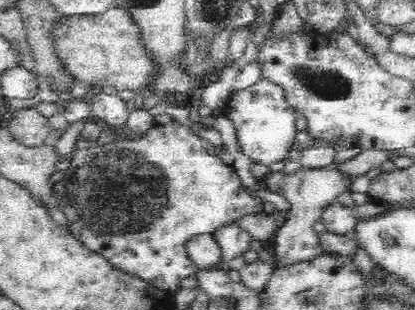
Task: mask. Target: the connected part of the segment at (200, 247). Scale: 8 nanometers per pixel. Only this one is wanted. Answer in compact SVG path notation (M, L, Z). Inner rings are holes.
M199 235L189 240L186 248L199 272L213 271L222 267L222 249L213 235Z

